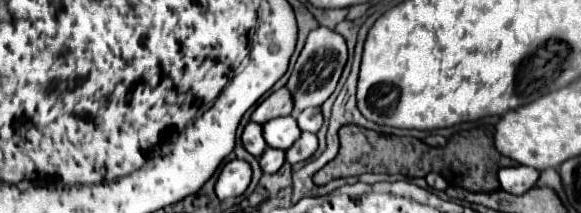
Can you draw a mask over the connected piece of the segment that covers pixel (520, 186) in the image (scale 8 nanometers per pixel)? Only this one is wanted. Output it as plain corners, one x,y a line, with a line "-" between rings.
516,165
516,167
504,167
498,171
498,181
500,187
512,195
522,195
528,189
534,187
536,179
538,179
538,171
532,167
524,167
524,165

